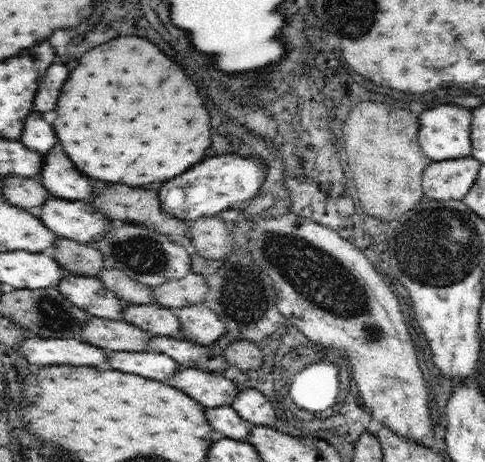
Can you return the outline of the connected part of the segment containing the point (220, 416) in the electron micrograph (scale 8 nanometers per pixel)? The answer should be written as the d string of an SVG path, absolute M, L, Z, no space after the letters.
M232 405L205 409L205 417L215 431L229 439L245 441L253 427L252 423L243 419Z

